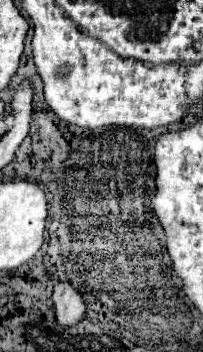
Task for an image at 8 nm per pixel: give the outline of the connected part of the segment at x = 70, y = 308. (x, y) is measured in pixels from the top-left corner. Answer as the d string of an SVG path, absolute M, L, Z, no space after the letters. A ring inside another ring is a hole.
M56 283L54 285L54 311L56 311L56 323L64 327L78 325L86 315L86 305L80 297L80 293L70 283Z

